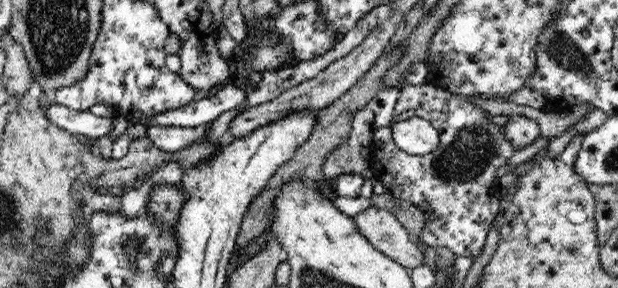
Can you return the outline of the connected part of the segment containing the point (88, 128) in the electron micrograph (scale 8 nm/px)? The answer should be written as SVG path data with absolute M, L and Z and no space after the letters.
M54 102L48 108L41 106L41 110L56 127L94 141L111 135L114 123L117 123L116 116L97 117L90 110L77 111Z

